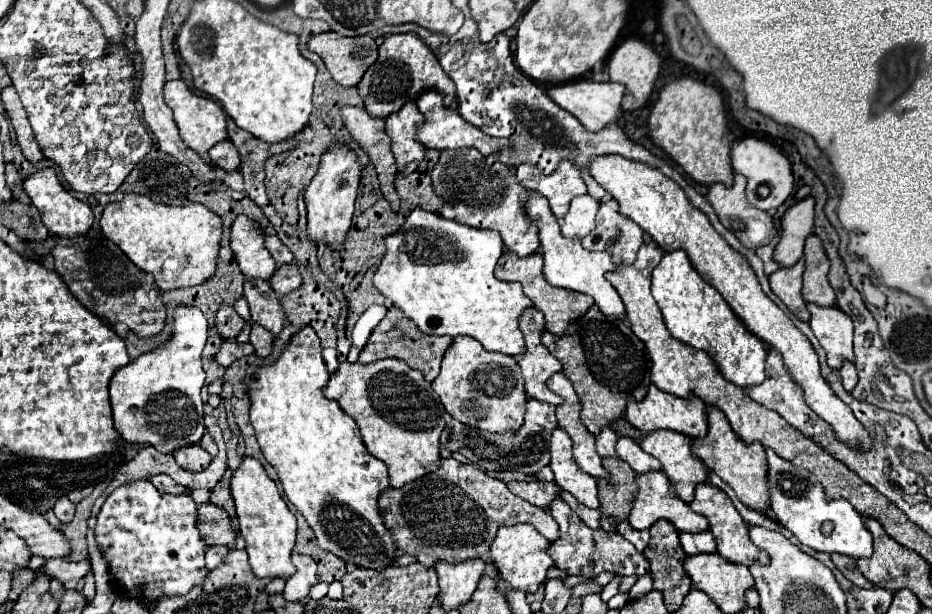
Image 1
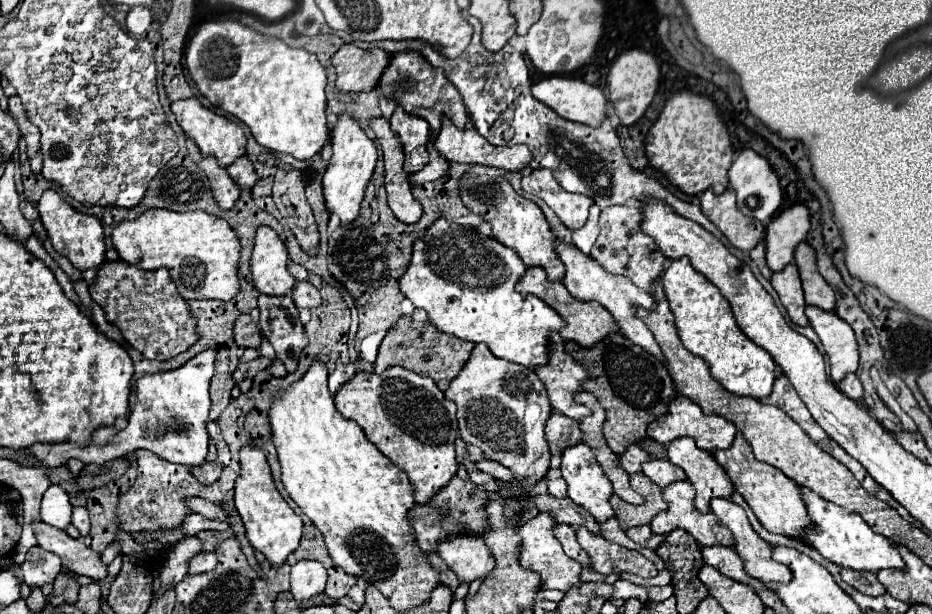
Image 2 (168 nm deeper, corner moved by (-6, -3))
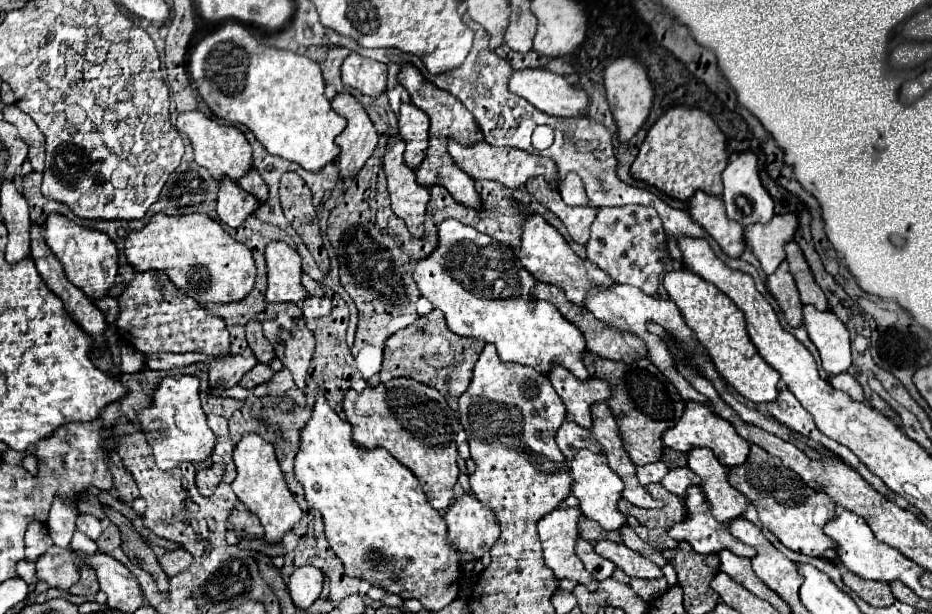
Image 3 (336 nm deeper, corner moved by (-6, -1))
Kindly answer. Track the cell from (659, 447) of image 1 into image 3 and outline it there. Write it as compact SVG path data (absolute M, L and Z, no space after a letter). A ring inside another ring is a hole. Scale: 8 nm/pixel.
M695 448L687 454L687 460L689 468L703 480L701 488L711 506L711 514L723 524L743 518L751 500L727 482L727 468L715 458L715 454L709 448Z

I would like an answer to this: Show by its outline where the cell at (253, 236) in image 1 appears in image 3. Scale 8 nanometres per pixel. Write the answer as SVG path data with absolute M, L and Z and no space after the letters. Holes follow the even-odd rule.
M271 242L265 248L265 260L269 270L267 302L293 302L301 304L309 294L301 284L301 256L285 242Z

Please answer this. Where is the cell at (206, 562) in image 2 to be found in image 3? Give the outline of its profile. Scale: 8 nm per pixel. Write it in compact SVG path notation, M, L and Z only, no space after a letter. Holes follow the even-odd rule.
M175 548L175 550L165 550L165 554L159 558L159 566L163 568L163 572L171 578L175 574L179 574L181 570L187 570L191 562L191 554L183 548Z

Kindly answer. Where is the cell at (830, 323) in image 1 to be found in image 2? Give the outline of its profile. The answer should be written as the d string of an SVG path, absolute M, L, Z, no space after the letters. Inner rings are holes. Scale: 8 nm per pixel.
M807 306L805 314L829 356L829 374L833 382L839 382L849 372L855 372L859 366L859 344L853 328L849 328L845 320L835 316L835 312L827 312L815 306Z

